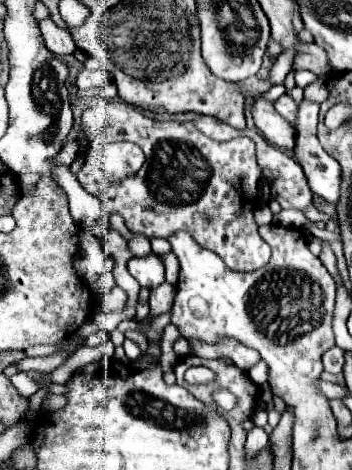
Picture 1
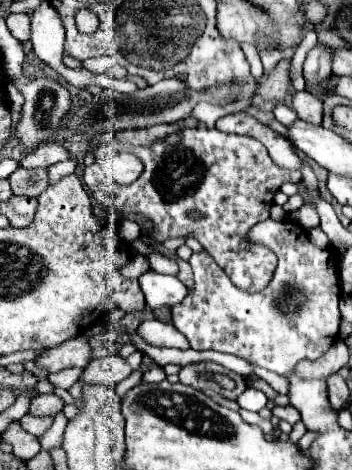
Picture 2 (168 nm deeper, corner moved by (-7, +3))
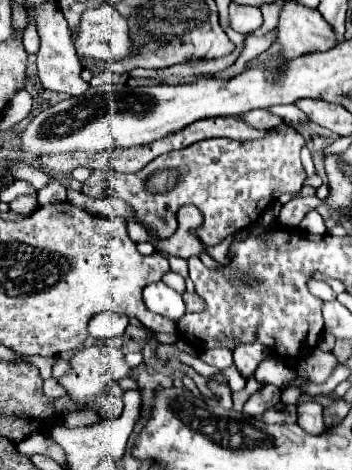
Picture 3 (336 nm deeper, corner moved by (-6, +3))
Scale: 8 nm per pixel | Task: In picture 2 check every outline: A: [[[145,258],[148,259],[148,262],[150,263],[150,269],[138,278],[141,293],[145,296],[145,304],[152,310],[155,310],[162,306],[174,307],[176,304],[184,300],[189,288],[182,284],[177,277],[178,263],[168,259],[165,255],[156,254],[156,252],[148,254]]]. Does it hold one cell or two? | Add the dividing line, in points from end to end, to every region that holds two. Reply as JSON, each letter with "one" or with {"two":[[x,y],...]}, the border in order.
{"A":{"two":[[150,269],[163,273],[176,276]]}}

